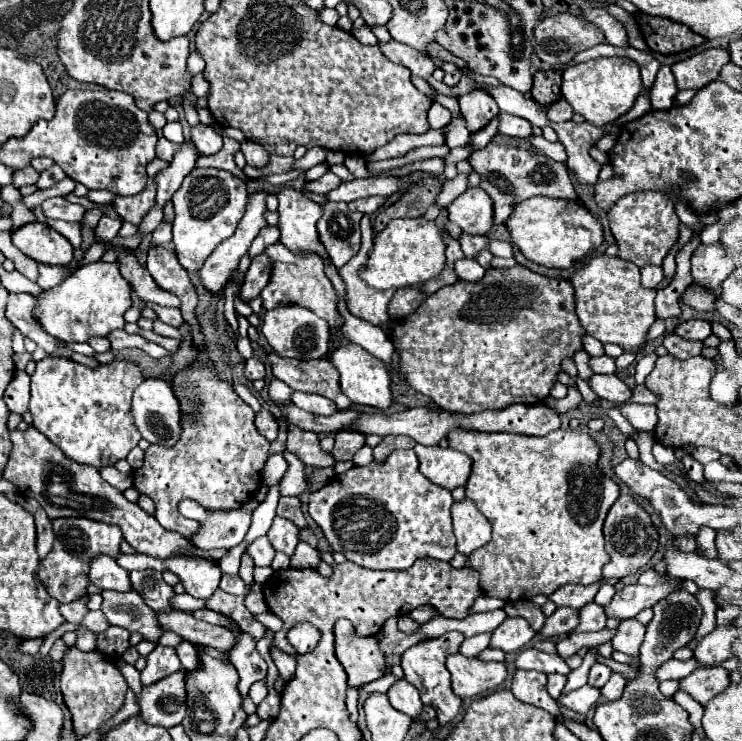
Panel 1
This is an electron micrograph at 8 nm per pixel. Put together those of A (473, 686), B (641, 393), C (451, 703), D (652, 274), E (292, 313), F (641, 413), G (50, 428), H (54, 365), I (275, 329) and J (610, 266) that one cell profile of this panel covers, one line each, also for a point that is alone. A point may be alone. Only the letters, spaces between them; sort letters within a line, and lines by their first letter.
A
B
C
D
E I
F
G H
J

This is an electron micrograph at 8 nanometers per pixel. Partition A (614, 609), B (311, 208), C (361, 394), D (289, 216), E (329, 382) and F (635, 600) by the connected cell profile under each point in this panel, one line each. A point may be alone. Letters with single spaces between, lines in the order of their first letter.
A F
B D
C
E

